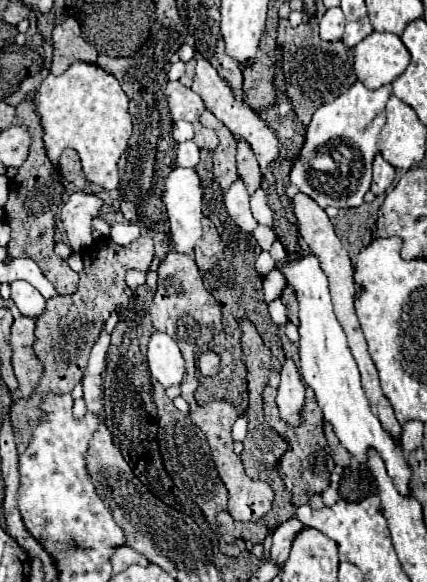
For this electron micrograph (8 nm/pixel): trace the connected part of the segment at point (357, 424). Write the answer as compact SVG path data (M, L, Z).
M308 250L308 254L302 254L302 252L286 252L286 258L278 264L276 270L280 270L280 274L286 280L286 286L290 286L296 292L296 298L298 298L298 306L300 306L300 342L298 342L298 348L300 348L300 376L302 376L304 384L308 384L316 392L316 402L324 410L324 420L334 426L334 432L336 432L340 444L360 464L366 462L366 450L368 448L376 448L380 452L380 456L382 456L382 460L384 460L384 464L388 468L388 476L394 480L398 492L400 494L410 494L410 490L408 490L410 466L408 466L408 462L404 462L402 448L392 440L392 436L388 432L382 430L378 418L370 412L368 398L364 396L364 390L362 390L362 384L360 384L358 366L356 366L356 362L352 358L352 352L350 352L350 348L346 344L344 330L340 328L336 316L334 316L332 300L330 300L330 290L328 290L328 278L326 278L326 274L320 268L318 258L310 250Z

